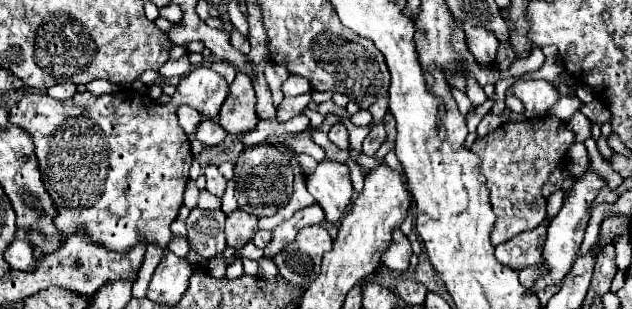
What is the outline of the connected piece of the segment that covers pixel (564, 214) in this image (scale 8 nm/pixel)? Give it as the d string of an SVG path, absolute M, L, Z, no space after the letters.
M588 171L584 177L580 177L574 187L566 193L564 197L564 205L560 209L560 213L552 219L552 223L548 225L548 237L546 237L546 243L544 243L544 251L542 251L542 257L544 257L544 267L546 267L546 273L534 281L534 285L528 289L528 293L534 293L536 289L544 289L546 285L560 285L560 281L568 275L568 271L572 269L576 257L578 257L578 251L580 251L580 245L582 245L582 239L584 239L584 229L588 225L588 207L590 203L594 201L594 197L598 195L598 191L606 185L604 179L600 179L598 175L594 175L592 171Z

